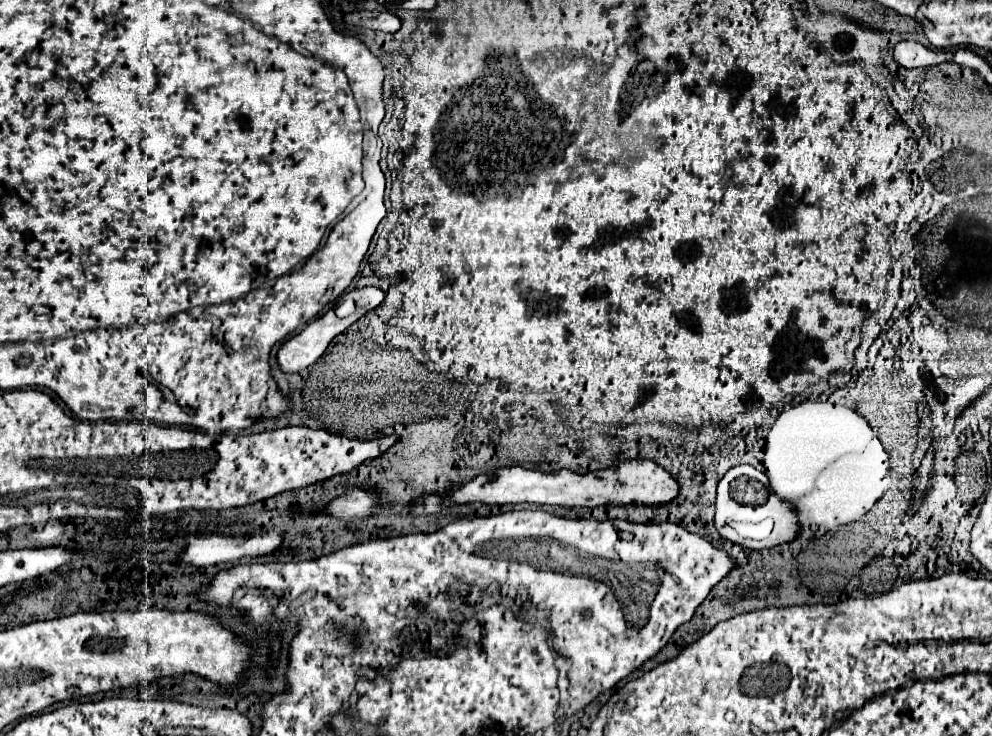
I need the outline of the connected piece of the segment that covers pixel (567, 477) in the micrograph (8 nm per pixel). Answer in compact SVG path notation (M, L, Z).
M627 459L619 461L611 469L577 475L567 469L559 473L539 473L529 471L521 467L509 467L499 471L497 481L487 481L485 477L475 477L467 485L461 485L457 493L451 493L447 497L449 503L467 503L467 501L483 501L483 503L539 503L539 505L585 505L585 507L597 507L597 505L665 505L671 503L679 495L679 483L677 479L659 463L651 459Z

